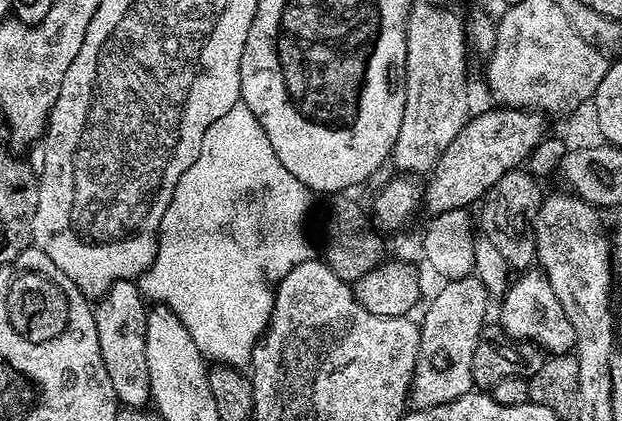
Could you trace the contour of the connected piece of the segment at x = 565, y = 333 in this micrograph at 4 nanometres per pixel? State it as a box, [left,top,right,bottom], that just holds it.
[497,269,574,355]

